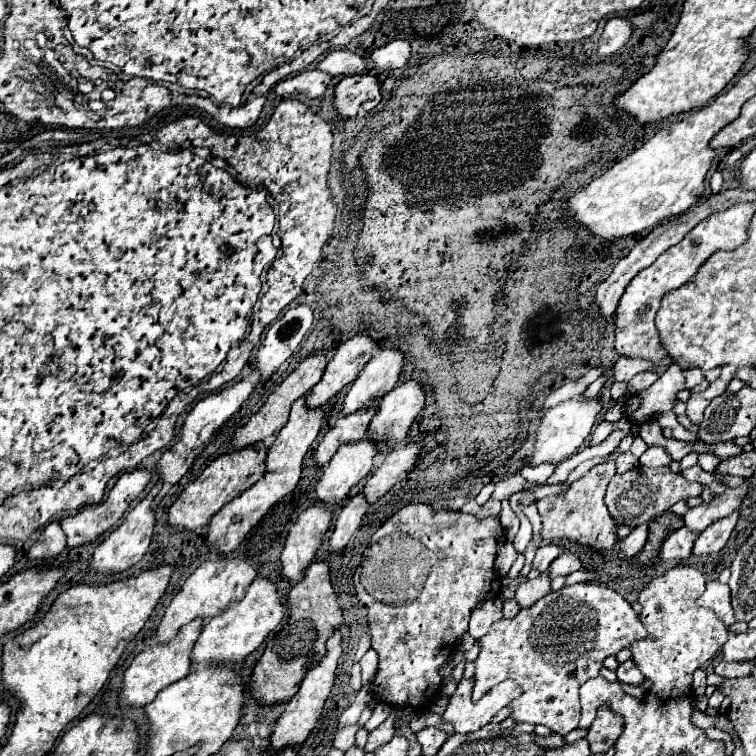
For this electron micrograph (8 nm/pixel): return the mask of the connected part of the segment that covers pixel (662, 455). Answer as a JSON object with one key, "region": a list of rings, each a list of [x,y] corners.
{"region":[[[649,447],[641,457],[639,463],[645,467],[661,467],[661,465],[671,465],[671,455],[663,447]]]}

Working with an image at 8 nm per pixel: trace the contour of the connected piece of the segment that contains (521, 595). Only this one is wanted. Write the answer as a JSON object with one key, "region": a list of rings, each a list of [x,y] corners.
{"region":[[[541,573],[537,579],[533,581],[527,579],[517,587],[515,601],[519,603],[519,607],[531,607],[535,601],[539,601],[547,593],[549,593],[549,577],[547,573]]]}

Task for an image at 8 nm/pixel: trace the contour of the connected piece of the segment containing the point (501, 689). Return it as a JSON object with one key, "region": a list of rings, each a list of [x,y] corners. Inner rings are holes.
{"region":[[[461,679],[455,693],[449,697],[443,723],[451,725],[453,733],[473,733],[485,727],[497,711],[501,711],[513,697],[521,693],[521,687],[515,681],[503,681],[477,703],[473,703],[471,685],[473,679]]]}

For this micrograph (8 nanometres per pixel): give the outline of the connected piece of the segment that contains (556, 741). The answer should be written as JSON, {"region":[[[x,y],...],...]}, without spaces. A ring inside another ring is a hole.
{"region":[[[534,734],[535,742],[544,747],[558,747],[564,744],[564,739],[562,735],[554,734],[547,737],[542,737]]]}

